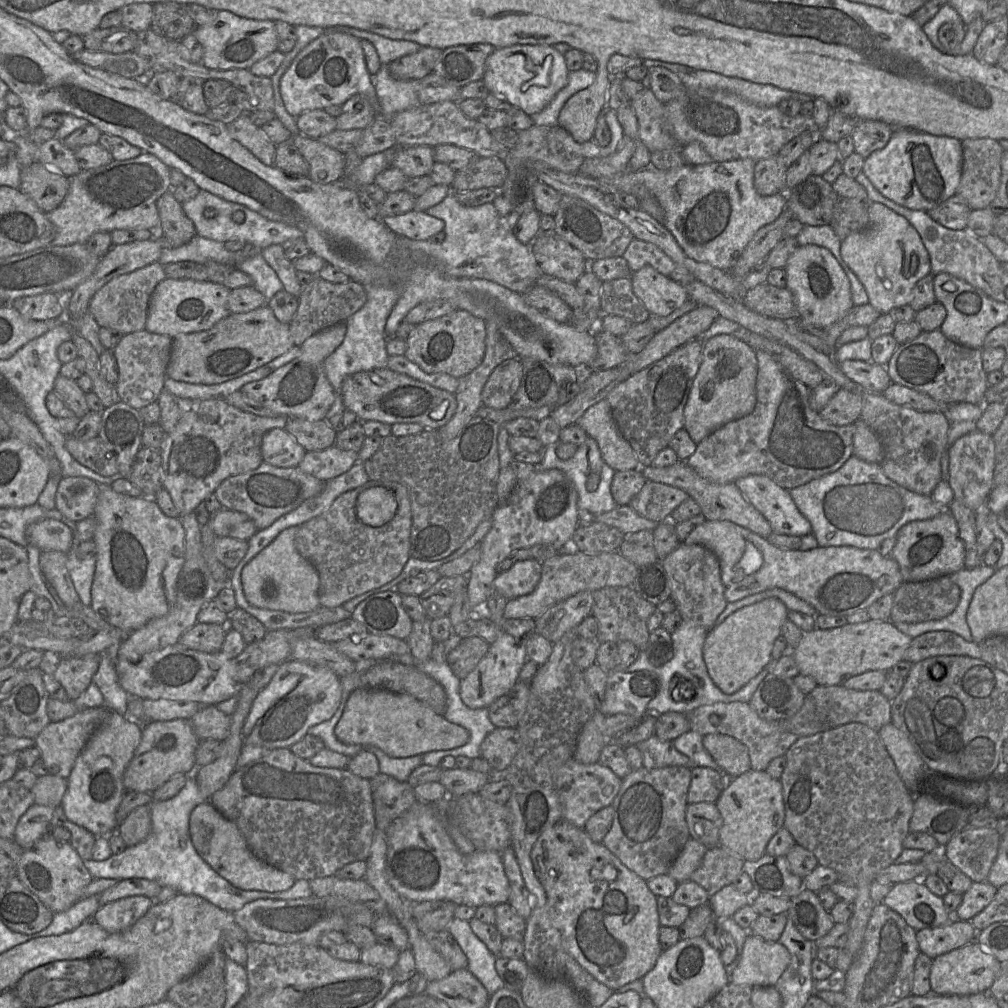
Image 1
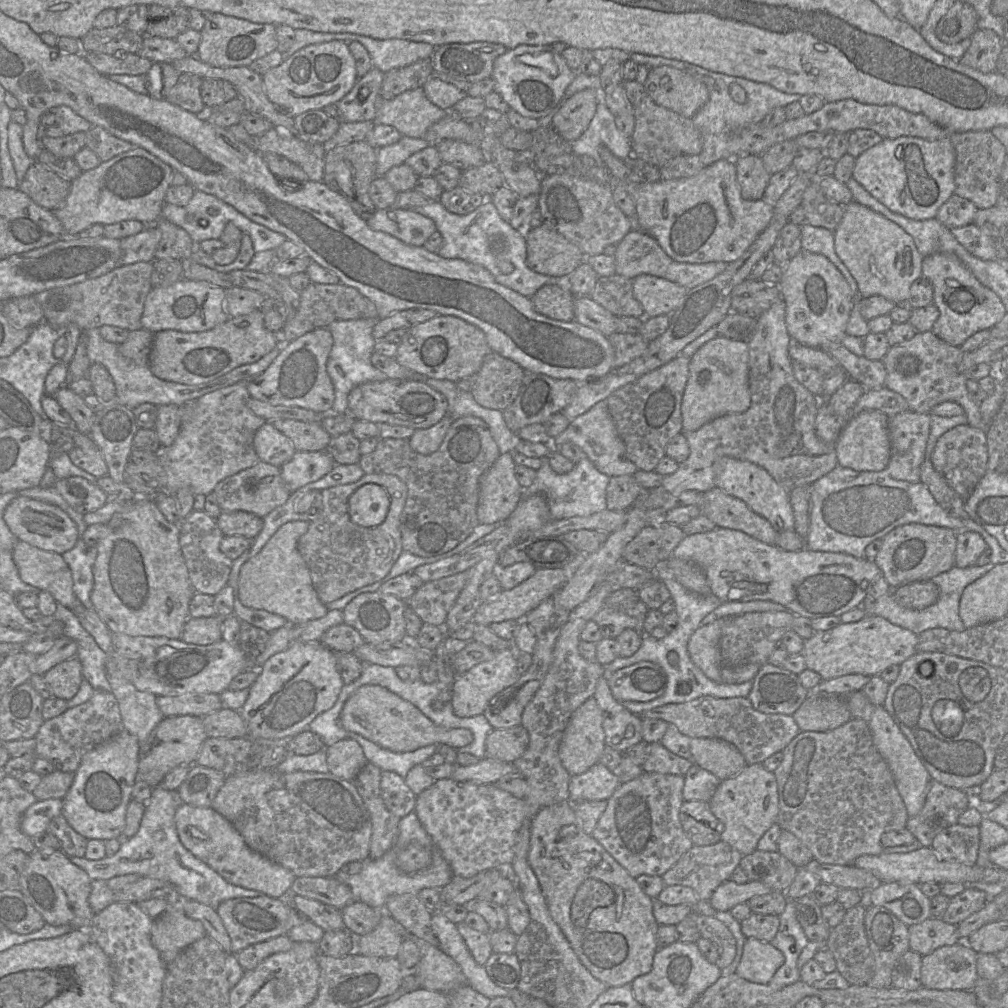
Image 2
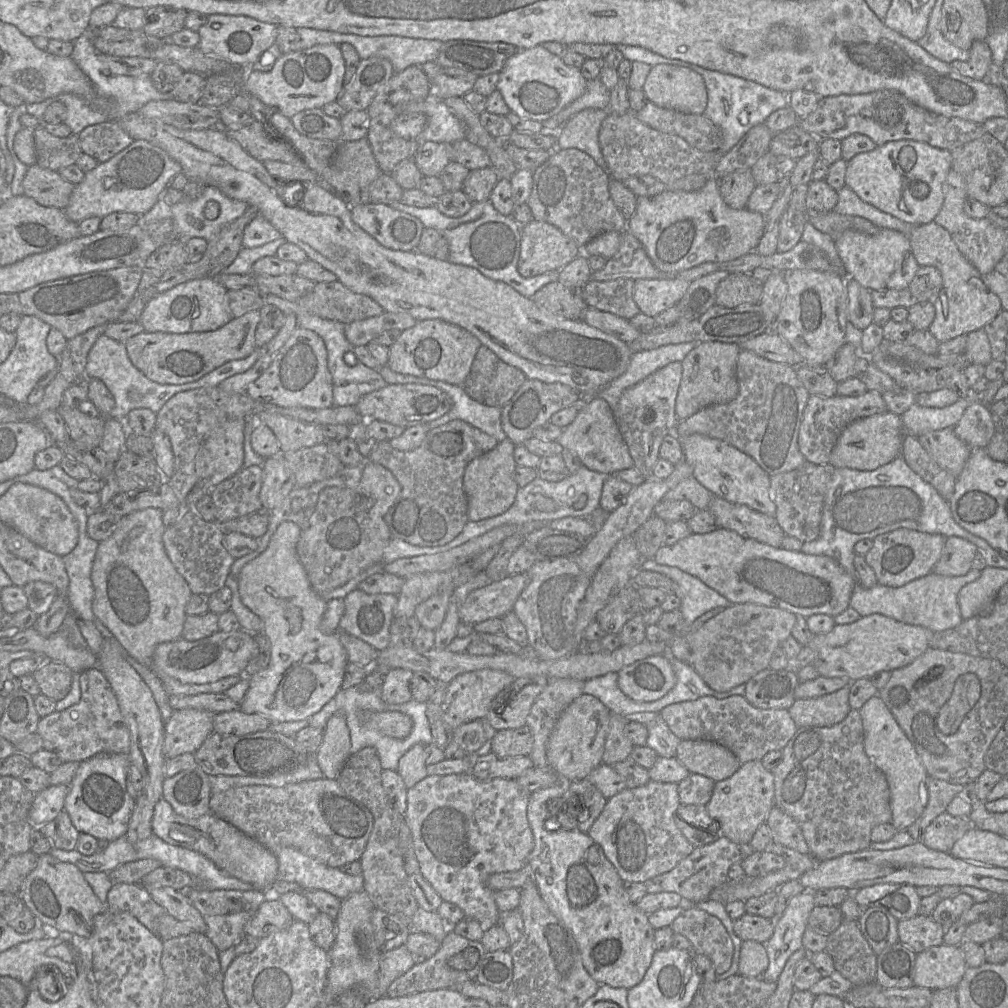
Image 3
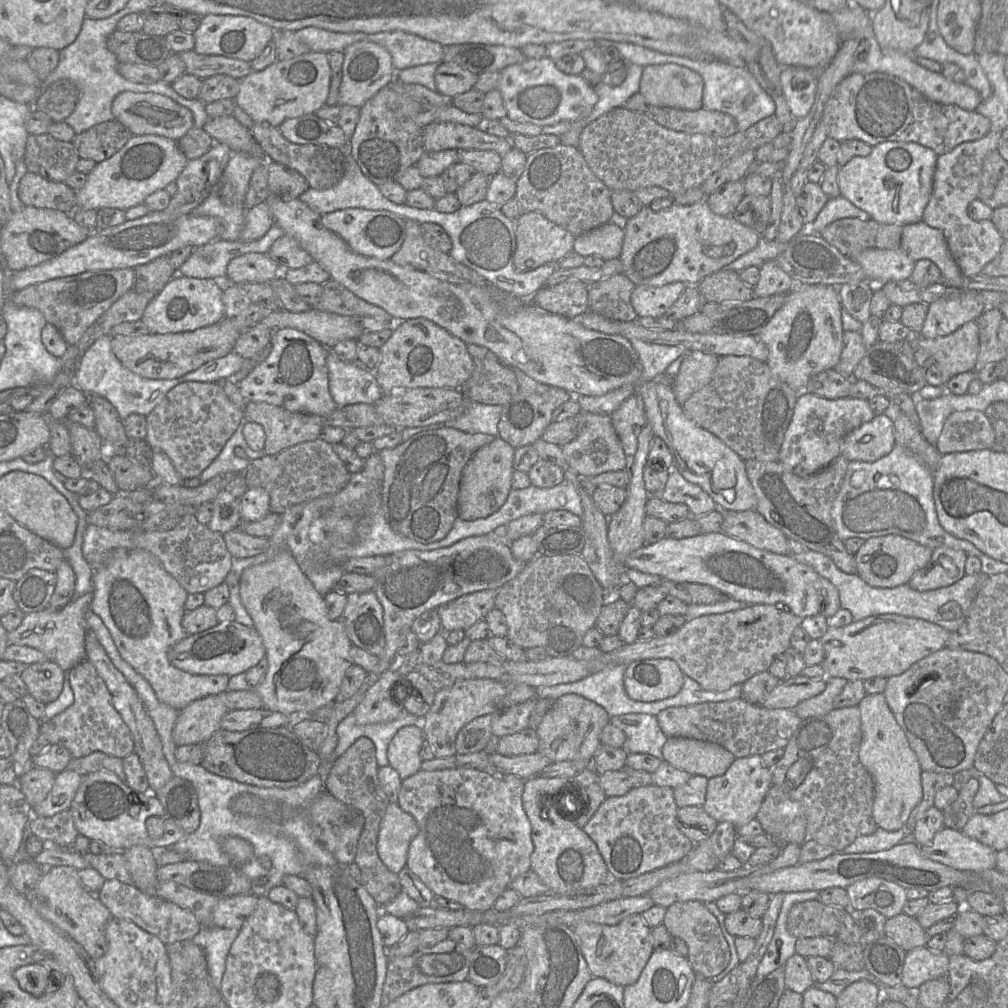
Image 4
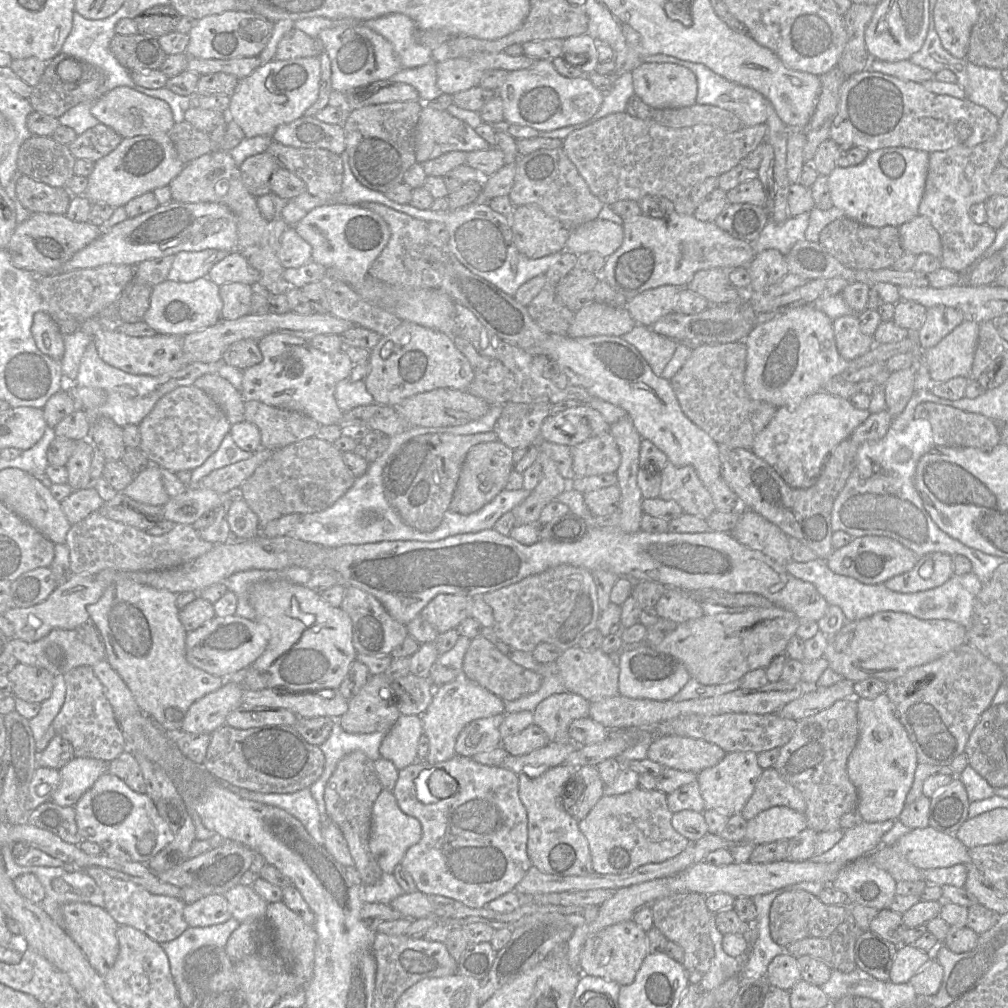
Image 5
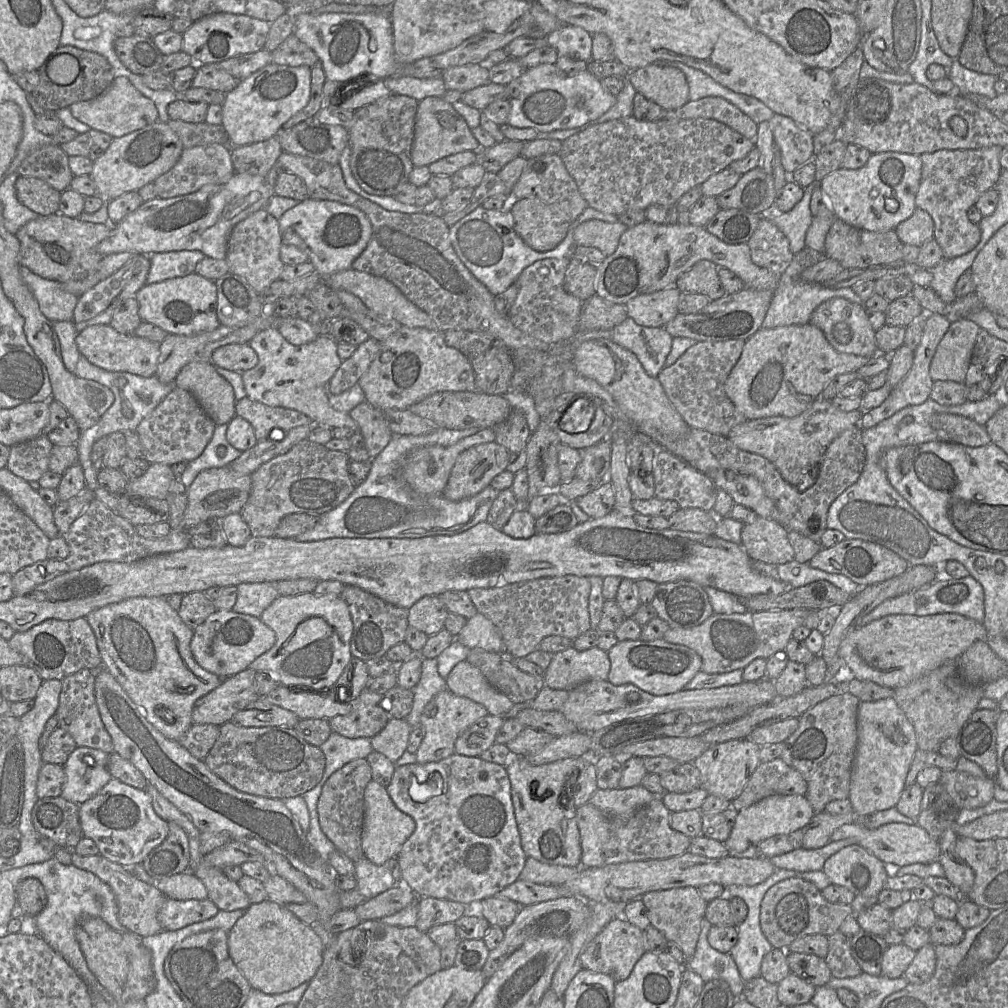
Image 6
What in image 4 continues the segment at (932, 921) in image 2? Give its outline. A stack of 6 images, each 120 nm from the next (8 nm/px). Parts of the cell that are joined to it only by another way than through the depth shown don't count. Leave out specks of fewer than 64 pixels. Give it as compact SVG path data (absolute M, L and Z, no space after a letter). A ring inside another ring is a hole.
M900 913L887 918L884 926L885 937L893 940L905 952L920 946L926 946L929 936L916 917Z

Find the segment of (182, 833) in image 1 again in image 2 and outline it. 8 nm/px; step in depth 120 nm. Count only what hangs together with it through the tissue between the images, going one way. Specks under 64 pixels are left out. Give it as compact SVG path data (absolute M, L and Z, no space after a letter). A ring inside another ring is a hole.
M161 786L153 788L138 832L131 838L122 839L121 847L112 856L99 860L71 856L73 864L83 869L90 879L109 880L115 876L135 873L169 881L177 896L195 900L215 909L225 900L239 897L258 897L261 891L237 886L226 881L219 873L195 857L181 843L175 824L175 813L183 802L177 790L166 790Z

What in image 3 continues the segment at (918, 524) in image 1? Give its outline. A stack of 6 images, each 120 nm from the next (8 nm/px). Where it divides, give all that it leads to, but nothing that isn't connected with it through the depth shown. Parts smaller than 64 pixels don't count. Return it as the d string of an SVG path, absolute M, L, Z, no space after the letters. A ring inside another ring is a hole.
M898 528L876 536L873 539L873 546L864 558L874 570L878 584L900 587L932 572L934 565L941 557L946 538L948 537L940 534Z

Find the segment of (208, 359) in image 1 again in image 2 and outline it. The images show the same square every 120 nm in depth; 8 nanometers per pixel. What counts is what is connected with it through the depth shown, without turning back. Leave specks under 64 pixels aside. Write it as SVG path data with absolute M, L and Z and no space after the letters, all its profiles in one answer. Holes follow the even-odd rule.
M261 310L239 317L202 332L162 330L154 333L148 355L148 367L159 379L186 385L202 384L222 376L234 368L258 361L280 347L280 334L267 330Z

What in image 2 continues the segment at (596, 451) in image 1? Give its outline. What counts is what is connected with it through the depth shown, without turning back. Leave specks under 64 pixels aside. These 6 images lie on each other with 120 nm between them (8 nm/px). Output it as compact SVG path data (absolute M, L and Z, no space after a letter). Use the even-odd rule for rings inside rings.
M549 456L542 458L543 464L537 470L533 483L522 488L522 498L535 494L544 495L552 519L588 516L606 509L606 488L611 477L601 473L587 456L584 456L575 464L572 471L566 474L557 474L553 471Z

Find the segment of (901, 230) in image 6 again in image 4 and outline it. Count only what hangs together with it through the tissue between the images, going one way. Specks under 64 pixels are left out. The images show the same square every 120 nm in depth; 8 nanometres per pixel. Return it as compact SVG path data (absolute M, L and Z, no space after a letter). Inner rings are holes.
M919 221L902 227L901 249L913 261L928 259L941 272L941 281L951 288L963 289L963 274L954 261L943 233Z

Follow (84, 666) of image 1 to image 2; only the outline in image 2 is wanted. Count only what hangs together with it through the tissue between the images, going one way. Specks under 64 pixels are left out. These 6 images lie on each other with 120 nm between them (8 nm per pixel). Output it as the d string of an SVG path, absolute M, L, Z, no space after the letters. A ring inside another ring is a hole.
M77 658L68 659L52 667L43 677L54 697L69 701L83 680L82 665Z

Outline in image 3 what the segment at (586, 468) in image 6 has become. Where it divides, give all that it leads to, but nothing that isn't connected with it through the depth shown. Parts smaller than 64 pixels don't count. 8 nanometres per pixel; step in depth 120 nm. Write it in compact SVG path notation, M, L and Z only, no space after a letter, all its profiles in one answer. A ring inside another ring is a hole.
M600 397L591 398L579 404L576 418L563 429L557 442L564 449L575 453L582 465L603 475L612 475L620 470L634 467L633 459L621 436L611 406Z

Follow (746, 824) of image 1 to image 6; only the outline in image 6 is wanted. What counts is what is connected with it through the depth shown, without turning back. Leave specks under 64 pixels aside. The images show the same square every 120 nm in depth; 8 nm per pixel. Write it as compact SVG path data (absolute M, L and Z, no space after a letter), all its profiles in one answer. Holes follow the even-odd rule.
M748 739L731 740L710 746L692 763L698 769L701 777L701 787L709 794L732 801L745 788L755 769L761 763L759 760L760 746Z

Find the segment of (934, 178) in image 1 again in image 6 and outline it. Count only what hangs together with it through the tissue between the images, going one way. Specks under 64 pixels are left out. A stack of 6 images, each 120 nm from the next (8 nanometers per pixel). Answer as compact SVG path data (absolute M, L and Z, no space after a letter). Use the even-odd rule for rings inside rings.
M880 152L871 154L861 168L835 170L825 176L819 186L837 219L862 230L886 232L894 230L915 211L921 169L922 162L918 155Z

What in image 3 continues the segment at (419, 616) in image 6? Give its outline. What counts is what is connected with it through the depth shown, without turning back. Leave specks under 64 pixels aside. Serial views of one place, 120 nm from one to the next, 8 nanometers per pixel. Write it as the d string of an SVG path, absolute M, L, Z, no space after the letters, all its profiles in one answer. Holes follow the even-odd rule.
M519 573L471 591L461 599L460 623L477 624L491 618L502 618L512 611L526 585L526 573Z

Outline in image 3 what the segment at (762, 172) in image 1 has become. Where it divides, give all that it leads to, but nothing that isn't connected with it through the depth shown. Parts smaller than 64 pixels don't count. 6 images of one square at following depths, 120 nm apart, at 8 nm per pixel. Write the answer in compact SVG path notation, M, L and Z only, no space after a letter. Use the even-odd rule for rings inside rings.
M740 169L719 180L724 202L732 209L745 209L750 195L757 187L751 169Z

